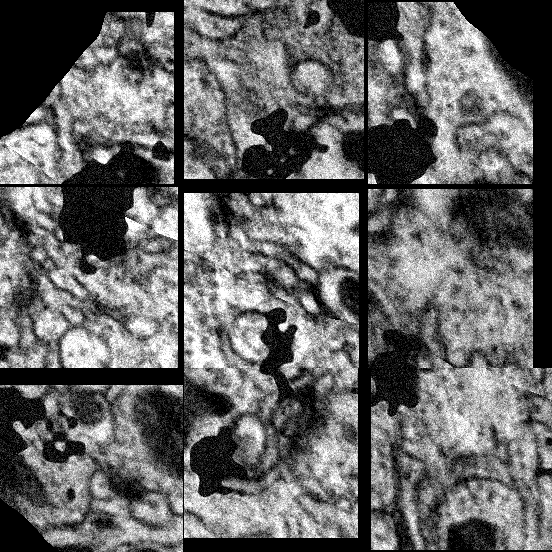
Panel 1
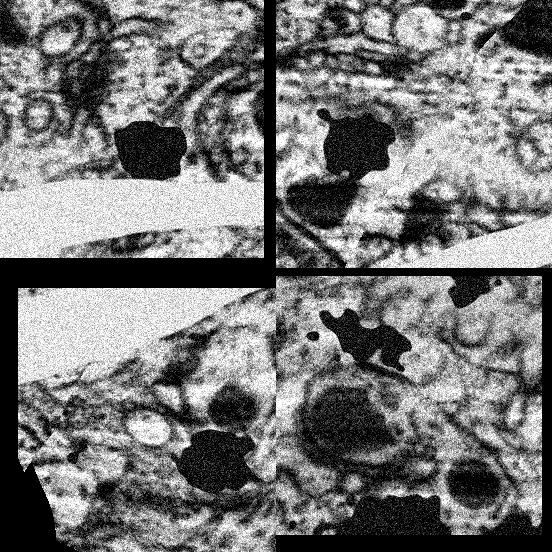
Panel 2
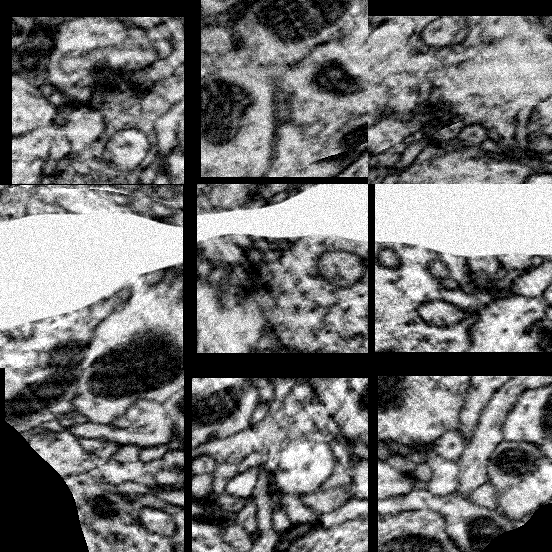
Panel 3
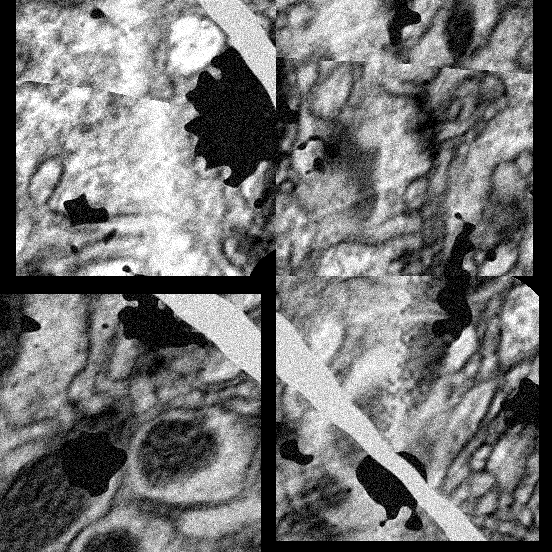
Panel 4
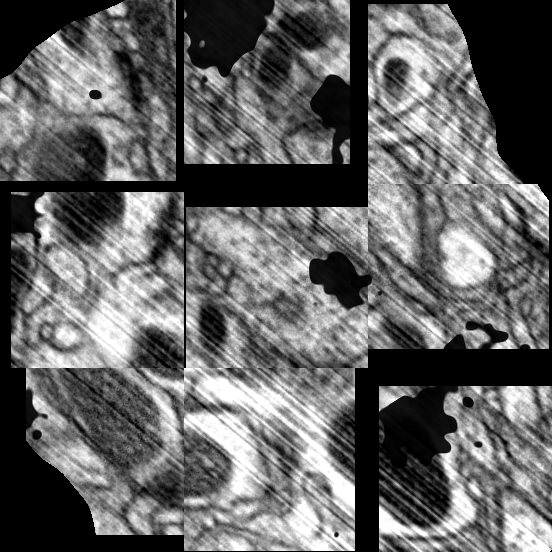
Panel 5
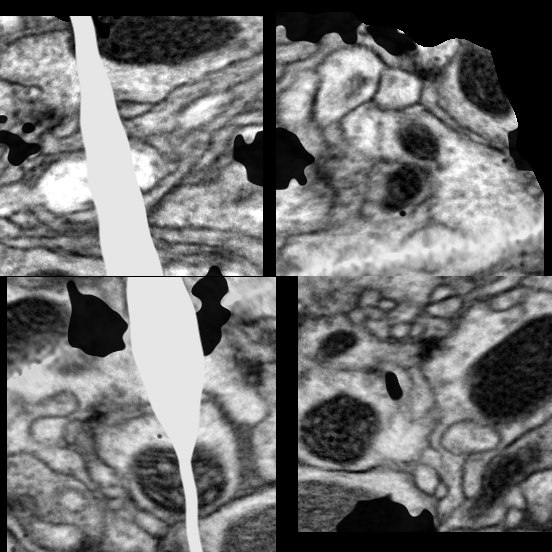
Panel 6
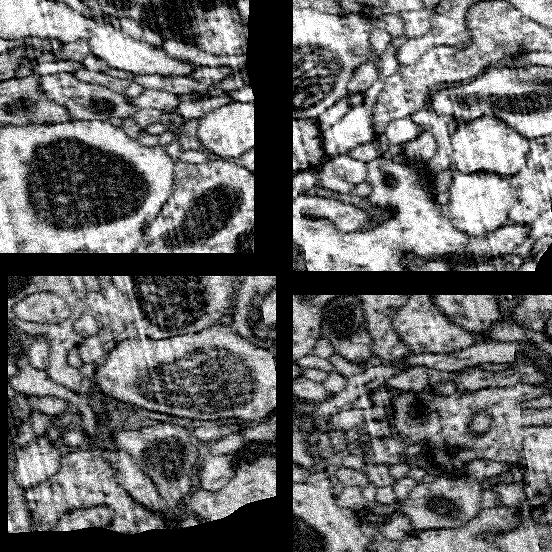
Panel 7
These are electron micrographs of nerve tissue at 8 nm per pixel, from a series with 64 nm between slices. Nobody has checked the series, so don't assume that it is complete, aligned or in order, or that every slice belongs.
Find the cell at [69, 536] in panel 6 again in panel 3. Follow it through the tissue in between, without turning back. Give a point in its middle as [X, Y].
[84, 125]

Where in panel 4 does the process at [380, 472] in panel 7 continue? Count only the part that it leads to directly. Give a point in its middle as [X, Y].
[470, 101]

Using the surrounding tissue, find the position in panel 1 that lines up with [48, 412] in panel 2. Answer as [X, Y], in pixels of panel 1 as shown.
[228, 44]

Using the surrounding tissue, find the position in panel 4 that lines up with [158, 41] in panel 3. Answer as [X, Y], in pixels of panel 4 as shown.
[98, 376]

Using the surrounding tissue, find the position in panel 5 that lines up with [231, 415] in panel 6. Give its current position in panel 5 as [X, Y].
[217, 402]

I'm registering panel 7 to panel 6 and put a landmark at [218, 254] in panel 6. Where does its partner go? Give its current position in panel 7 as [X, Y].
[495, 372]

